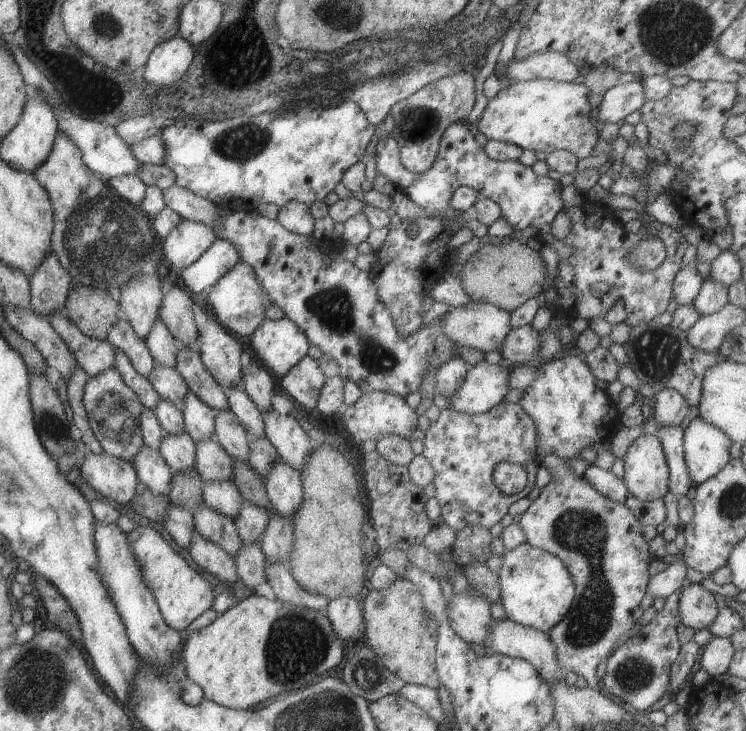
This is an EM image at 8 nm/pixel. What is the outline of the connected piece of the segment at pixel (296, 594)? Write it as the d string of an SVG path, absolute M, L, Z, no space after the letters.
M265 562L265 578L267 578L267 583L272 588L276 599L293 606L324 613L328 598L321 594L309 594L305 588L301 588L297 584L289 569L290 567L286 564Z

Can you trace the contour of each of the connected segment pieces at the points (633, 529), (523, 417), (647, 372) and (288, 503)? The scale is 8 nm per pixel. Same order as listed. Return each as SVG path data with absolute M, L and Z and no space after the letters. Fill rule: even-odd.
M551 454L543 460L543 464L550 470L552 480L540 487L539 496L529 503L528 508L515 522L525 533L527 543L553 553L567 568L575 588L571 608L563 616L563 620L559 620L559 624L555 624L546 633L555 646L555 656L563 671L575 672L583 676L587 687L599 689L601 683L595 674L597 664L605 660L617 644L635 636L641 628L639 620L642 610L639 608L639 602L645 595L650 579L647 566L652 560L649 556L649 544L643 538L642 524L633 513L624 504L605 498L585 478L575 476L565 459Z
M501 401L477 415L441 409L438 418L424 432L422 441L422 455L433 467L434 497L439 502L441 518L454 531L464 526L491 528L507 514L507 508L515 500L527 497L536 485L536 472L541 463L535 460L535 423L517 403ZM503 461L519 464L526 472L525 486L512 495L501 492L491 478L495 465Z
M658 317L641 322L629 330L627 342L622 344L629 366L642 384L649 384L656 392L673 389L679 392L687 401L688 406L697 406L701 398L700 385L702 384L703 372L711 368L713 364L721 361L723 357L720 351L701 352L694 346L689 346L686 337L687 332L675 330L670 324L661 325Z
M275 462L271 464L267 478L264 478L264 486L272 511L277 516L291 520L303 500L300 472L285 462Z

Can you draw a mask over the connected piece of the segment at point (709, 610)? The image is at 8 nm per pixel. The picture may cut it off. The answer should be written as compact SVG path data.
M686 583L681 587L678 611L681 623L687 628L708 628L715 620L719 606L713 593L707 591L701 583Z

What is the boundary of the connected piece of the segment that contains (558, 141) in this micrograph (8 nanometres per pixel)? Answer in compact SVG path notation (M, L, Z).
M533 79L517 81L509 86L502 87L489 100L478 118L474 131L481 132L485 138L494 141L506 142L522 149L549 154L555 150L567 150L575 158L587 158L593 146L599 140L599 129L594 125L594 111L587 102L587 86L583 83L574 84L557 82L553 79Z

